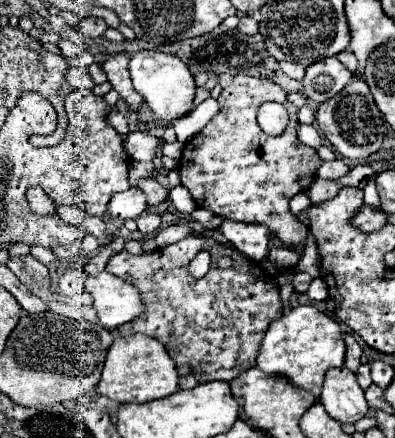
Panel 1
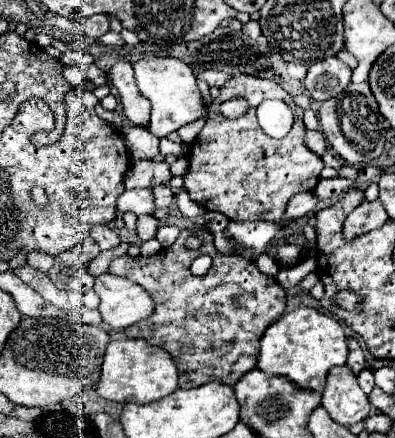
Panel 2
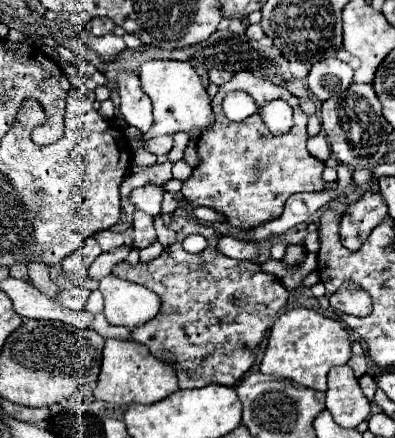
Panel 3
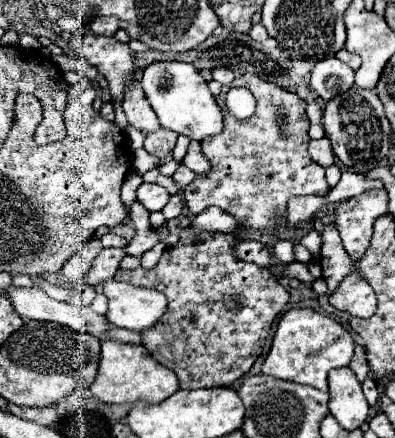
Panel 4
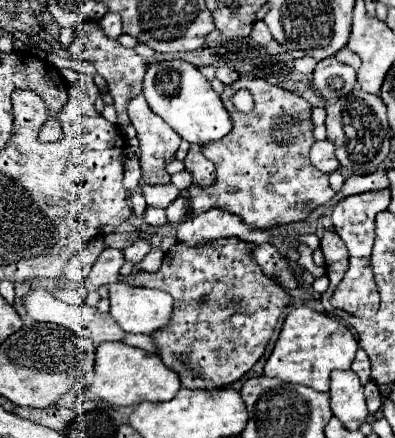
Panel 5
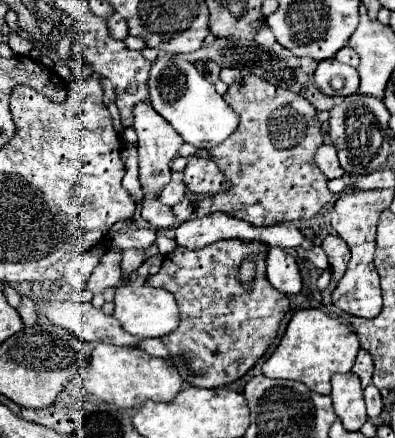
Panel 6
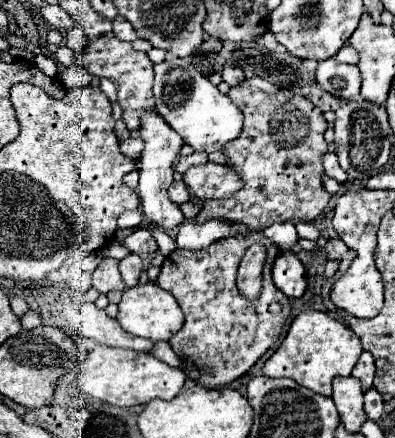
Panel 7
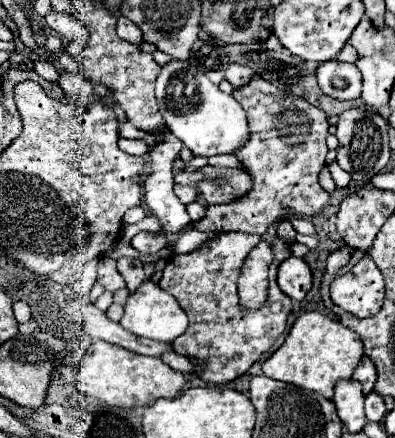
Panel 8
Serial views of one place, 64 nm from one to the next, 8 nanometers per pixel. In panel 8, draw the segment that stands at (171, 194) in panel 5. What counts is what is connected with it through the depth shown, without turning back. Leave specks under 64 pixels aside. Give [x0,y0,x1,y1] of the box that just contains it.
[174,184,198,204]

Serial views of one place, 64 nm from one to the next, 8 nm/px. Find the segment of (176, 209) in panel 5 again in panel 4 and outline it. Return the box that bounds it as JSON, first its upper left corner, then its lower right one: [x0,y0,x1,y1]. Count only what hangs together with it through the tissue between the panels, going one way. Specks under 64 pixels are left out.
[162,194,184,220]

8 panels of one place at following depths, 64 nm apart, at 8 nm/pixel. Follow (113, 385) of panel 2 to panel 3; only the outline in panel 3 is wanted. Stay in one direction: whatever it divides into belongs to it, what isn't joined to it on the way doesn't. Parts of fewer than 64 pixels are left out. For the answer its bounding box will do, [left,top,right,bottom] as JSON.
[94,338,178,404]

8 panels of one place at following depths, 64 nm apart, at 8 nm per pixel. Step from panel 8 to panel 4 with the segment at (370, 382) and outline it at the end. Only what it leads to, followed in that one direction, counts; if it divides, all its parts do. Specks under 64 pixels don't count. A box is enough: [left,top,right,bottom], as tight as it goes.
[350,346,368,382]

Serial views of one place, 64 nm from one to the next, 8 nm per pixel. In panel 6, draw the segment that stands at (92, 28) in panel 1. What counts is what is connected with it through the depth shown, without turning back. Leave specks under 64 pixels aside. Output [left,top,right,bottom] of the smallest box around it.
[106,12,128,40]

